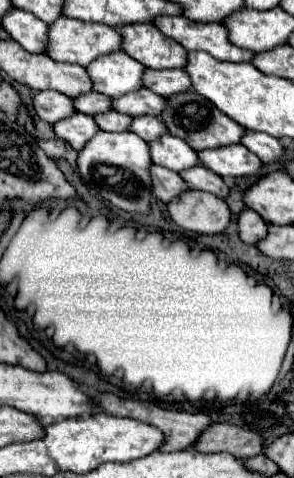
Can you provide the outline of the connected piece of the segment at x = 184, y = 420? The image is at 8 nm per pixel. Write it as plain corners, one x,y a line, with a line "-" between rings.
101,394
101,396
99,396
99,402
103,402
103,412
107,412
107,414
111,414
111,416
125,416
125,418
141,420
141,422
153,424
153,426
157,426
159,430
163,430
163,434
165,434
165,438
167,438
167,442
163,444
163,452
177,452
177,450
187,450
187,448
191,448
191,446
199,440
201,432
213,424
213,420
211,420
207,414
203,414
203,412
197,412
197,414
177,412
177,410
171,412
171,410
159,408
159,406
153,404
153,402
141,402
141,400
131,400
131,398
123,402
123,400
117,398
115,394

